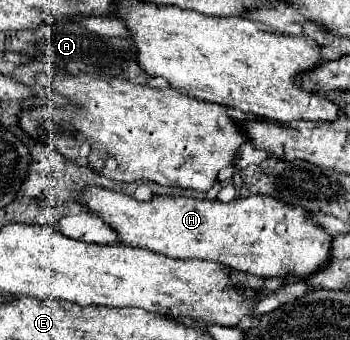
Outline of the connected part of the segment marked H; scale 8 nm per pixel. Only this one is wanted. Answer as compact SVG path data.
M89 185L85 191L79 193L79 203L83 203L89 211L97 213L103 221L109 221L109 225L113 225L113 229L117 229L117 237L121 237L121 243L123 245L131 245L131 247L143 247L147 251L153 251L153 253L159 253L159 255L169 255L173 259L203 259L203 261L215 261L215 263L221 263L225 267L231 267L235 271L243 271L243 273L251 273L251 275L257 275L257 277L287 277L287 275L295 275L295 277L307 277L311 275L313 271L317 271L321 265L327 263L329 259L329 245L331 245L331 235L325 233L321 227L313 225L311 221L307 221L307 213L297 207L297 205L287 205L283 201L277 201L273 197L267 197L267 195L251 195L251 197L237 197L229 203L223 203L219 199L189 199L189 197L171 197L171 195L157 195L153 197L151 201L137 201L135 197L129 197L125 193L115 193L111 189L105 189L105 187L97 187L97 185Z

